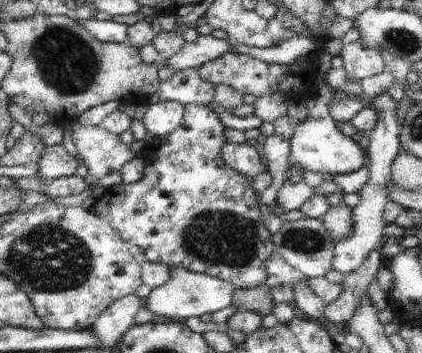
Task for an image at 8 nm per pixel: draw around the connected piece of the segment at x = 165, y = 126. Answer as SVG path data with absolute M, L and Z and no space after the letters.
M174 100L146 104L142 122L147 132L155 136L166 136L176 130L183 122L184 106Z

